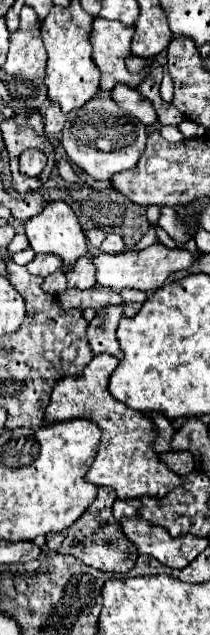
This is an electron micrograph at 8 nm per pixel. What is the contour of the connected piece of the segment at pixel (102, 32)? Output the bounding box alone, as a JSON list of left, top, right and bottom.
[91,18,143,92]

